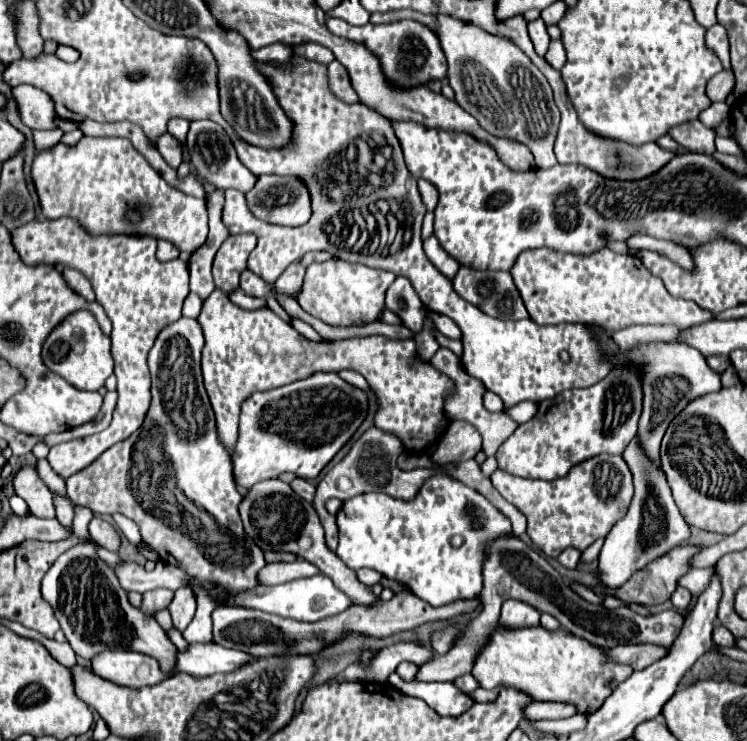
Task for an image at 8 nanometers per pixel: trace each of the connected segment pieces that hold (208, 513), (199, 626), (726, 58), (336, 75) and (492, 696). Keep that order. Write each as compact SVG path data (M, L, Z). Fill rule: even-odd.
M180 318L168 324L158 336L148 354L148 366L152 376L152 400L144 418L142 430L136 430L124 442L110 446L92 466L76 472L66 480L68 496L76 506L86 506L94 514L124 514L140 526L142 542L156 548L160 558L174 564L198 580L218 582L232 592L258 586L256 574L266 564L262 550L246 536L238 514L242 496L236 490L232 460L216 436L214 412L208 394L202 384L200 354L204 348L204 336L200 324L192 318Z
M202 590L196 592L196 600L198 600L196 616L190 622L190 626L182 632L182 636L190 644L192 642L212 642L212 618L210 618L210 612L216 608L216 604Z
M720 24L706 30L706 46L716 52L716 56L722 60L724 69L731 68L728 36Z
M330 62L328 64L328 78L330 78L330 88L332 88L332 92L340 98L340 100L344 100L344 102L348 102L348 104L352 104L352 102L356 102L358 100L358 94L356 94L356 90L352 88L352 82L350 82L350 78L348 78L348 72L344 70L344 66L340 66L340 62Z
M498 686L496 690L474 690L472 694L468 694L474 702L492 702L492 700L496 700L496 696L498 696L498 692L502 690L502 686Z

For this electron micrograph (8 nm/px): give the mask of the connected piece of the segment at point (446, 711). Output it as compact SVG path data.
M396 672L390 674L388 682L404 694L422 698L440 716L456 716L456 712L466 712L472 706L472 700L456 686L452 686L452 682L406 682Z

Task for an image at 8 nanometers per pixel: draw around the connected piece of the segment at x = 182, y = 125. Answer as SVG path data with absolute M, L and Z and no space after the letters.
M172 118L168 122L168 134L172 134L184 146L184 140L186 140L186 134L188 134L188 120Z

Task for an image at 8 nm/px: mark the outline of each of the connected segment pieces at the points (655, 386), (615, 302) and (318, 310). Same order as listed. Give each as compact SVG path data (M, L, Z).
M650 342L638 344L630 350L616 350L612 354L612 366L620 366L620 362L640 362L640 380L644 390L644 408L638 424L638 438L652 460L658 460L660 440L672 422L672 418L694 398L718 392L720 376L706 364L702 354L682 342Z
M608 248L580 258L556 250L526 250L510 270L526 310L536 324L598 324L608 332L634 324L698 326L714 316L690 300L680 300L664 290L664 282L646 270L638 256L616 254Z
M332 258L322 264L310 264L306 270L304 286L296 300L312 316L330 326L362 326L380 318L384 312L384 292L394 282L396 274L388 270L368 268L364 264L348 264L340 258Z

